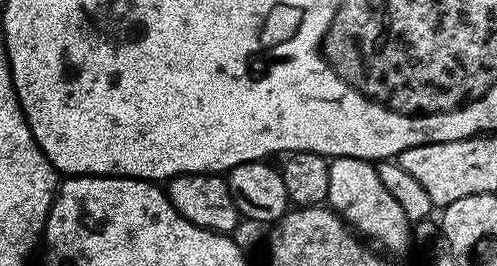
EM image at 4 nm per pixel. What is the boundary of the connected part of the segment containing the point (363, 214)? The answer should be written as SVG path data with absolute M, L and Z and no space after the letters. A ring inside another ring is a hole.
M334 158L329 161L330 192L327 205L335 210L357 234L371 240L377 247L404 250L410 246L410 223L402 204L382 188L375 165L367 158Z

